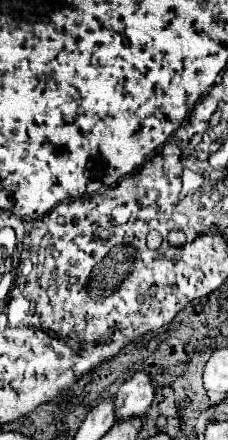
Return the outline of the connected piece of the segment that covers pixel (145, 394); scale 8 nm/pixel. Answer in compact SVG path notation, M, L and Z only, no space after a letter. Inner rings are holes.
M136 372L128 382L124 382L116 394L114 412L116 420L130 420L132 416L144 416L154 400L154 390L150 384L150 376L144 372Z

